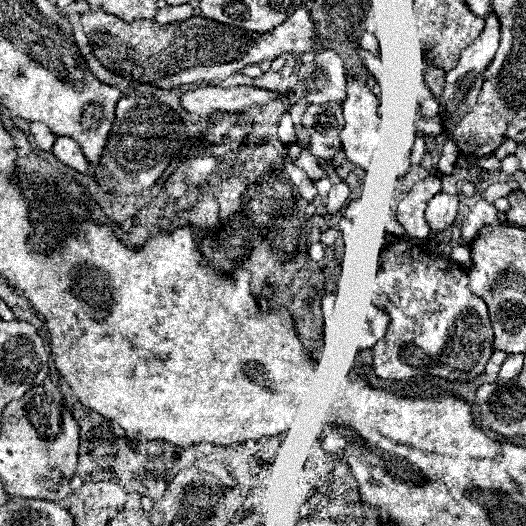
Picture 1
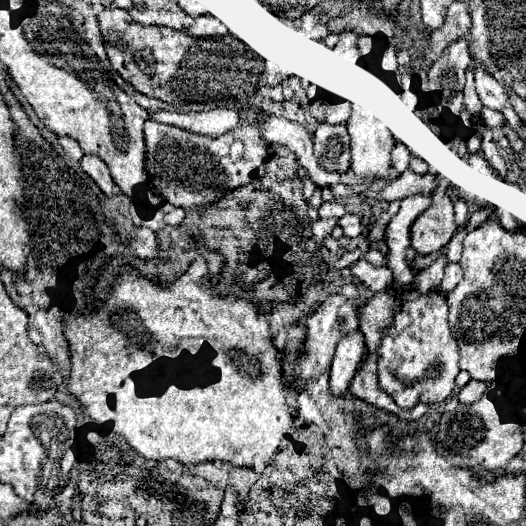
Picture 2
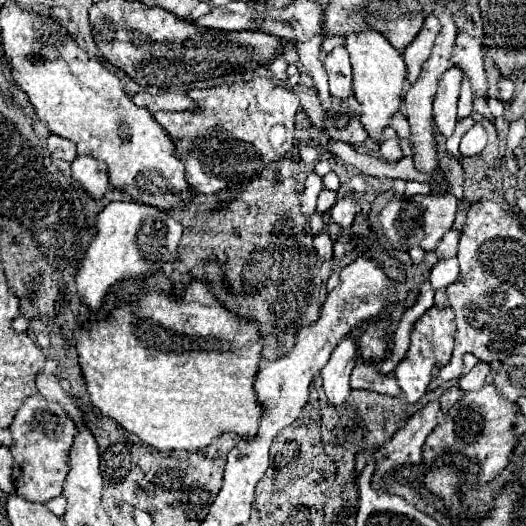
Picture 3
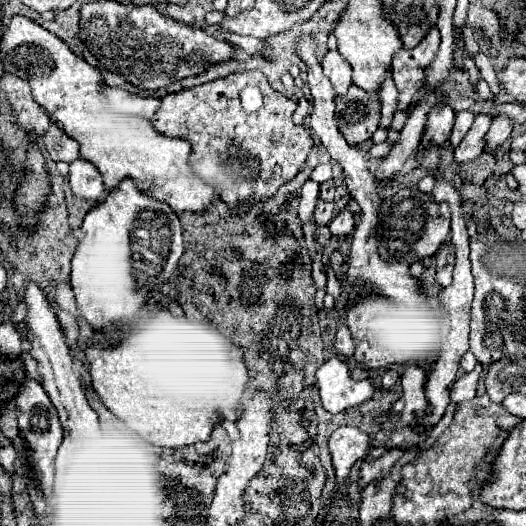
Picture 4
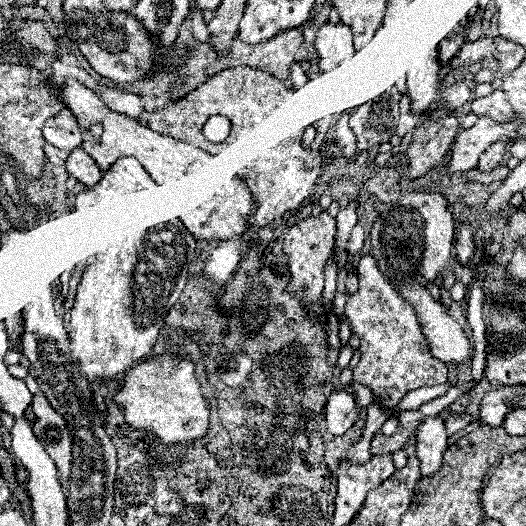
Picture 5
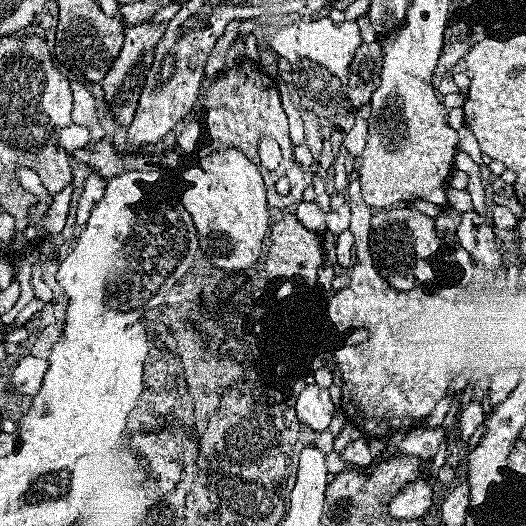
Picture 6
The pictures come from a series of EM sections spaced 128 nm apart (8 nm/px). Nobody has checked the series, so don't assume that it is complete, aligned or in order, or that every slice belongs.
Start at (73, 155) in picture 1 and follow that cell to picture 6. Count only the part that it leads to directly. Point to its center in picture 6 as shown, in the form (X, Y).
(95, 186)

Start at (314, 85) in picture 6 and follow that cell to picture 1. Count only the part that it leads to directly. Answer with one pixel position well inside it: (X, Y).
(323, 81)

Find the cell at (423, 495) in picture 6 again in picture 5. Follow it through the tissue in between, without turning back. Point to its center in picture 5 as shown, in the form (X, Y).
(431, 442)

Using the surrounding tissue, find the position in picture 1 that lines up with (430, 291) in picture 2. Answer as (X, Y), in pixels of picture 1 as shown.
(443, 278)

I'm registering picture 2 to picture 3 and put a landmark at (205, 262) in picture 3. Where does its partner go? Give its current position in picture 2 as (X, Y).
(199, 275)

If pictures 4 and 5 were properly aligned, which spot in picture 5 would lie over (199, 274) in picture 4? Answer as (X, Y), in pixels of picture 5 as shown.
(208, 288)

